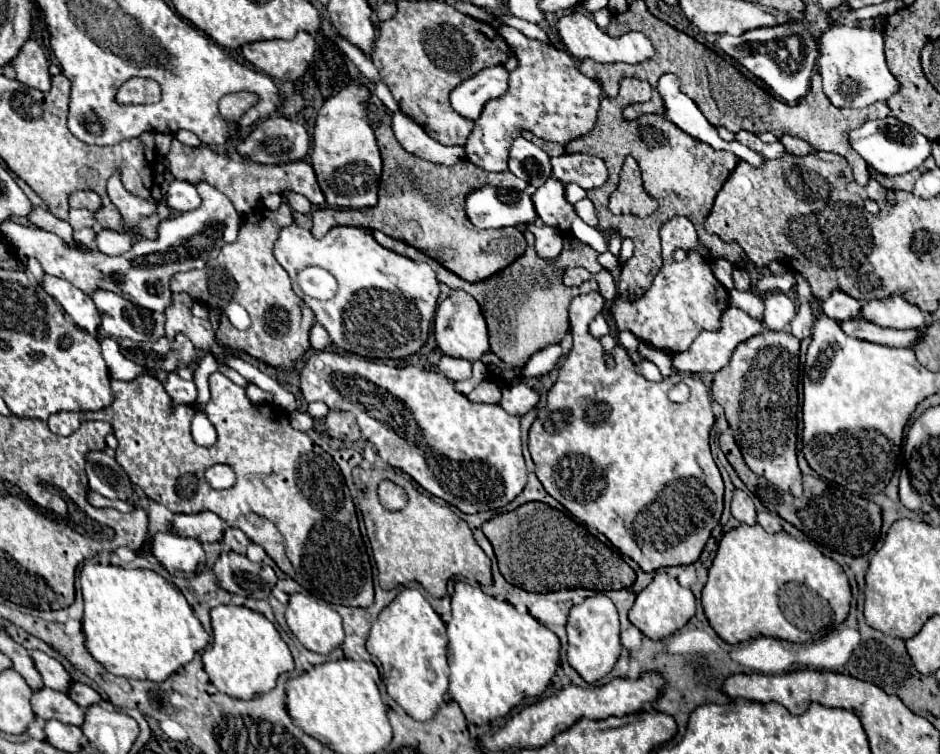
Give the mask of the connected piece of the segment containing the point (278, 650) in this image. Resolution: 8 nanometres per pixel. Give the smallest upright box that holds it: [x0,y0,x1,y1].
[202,605,294,699]

